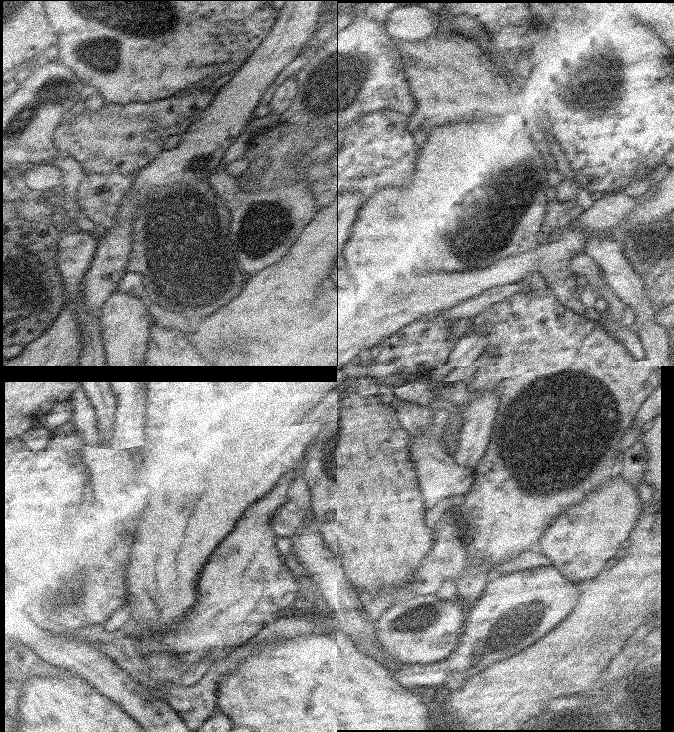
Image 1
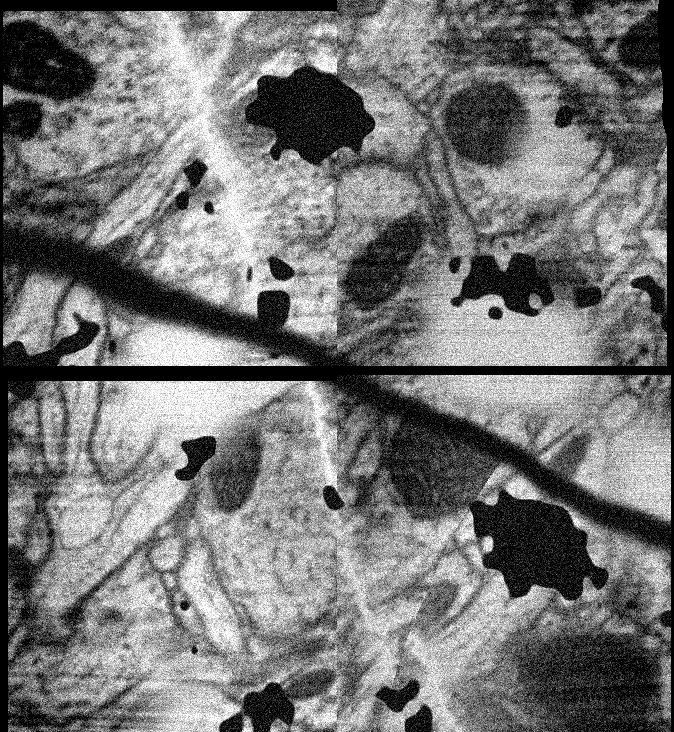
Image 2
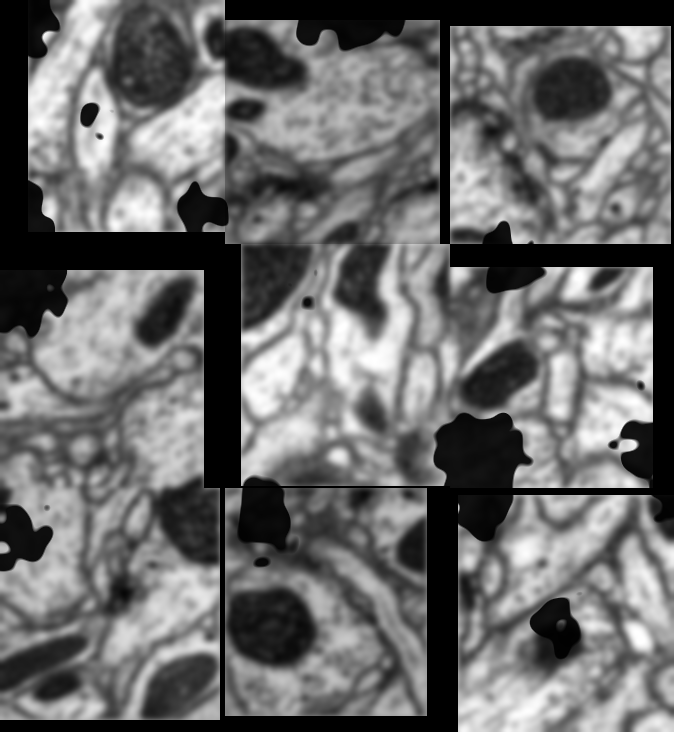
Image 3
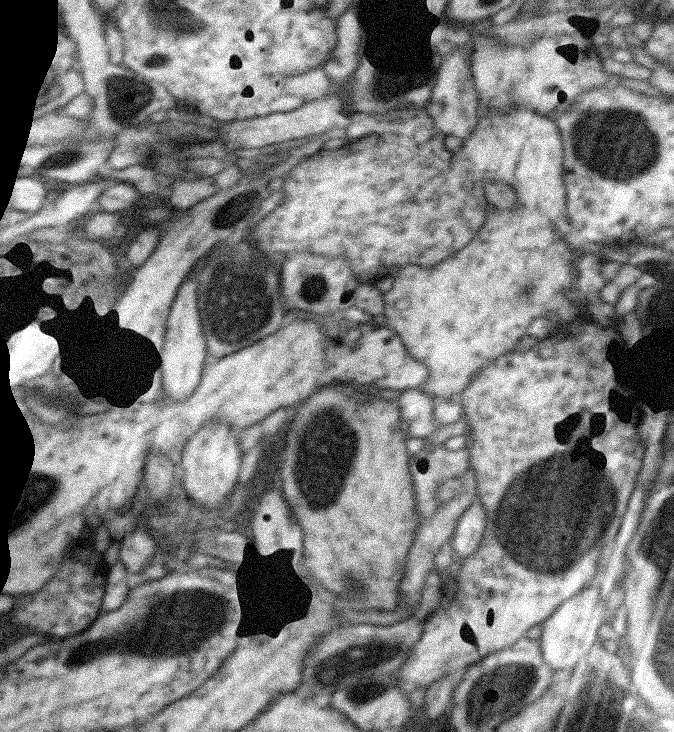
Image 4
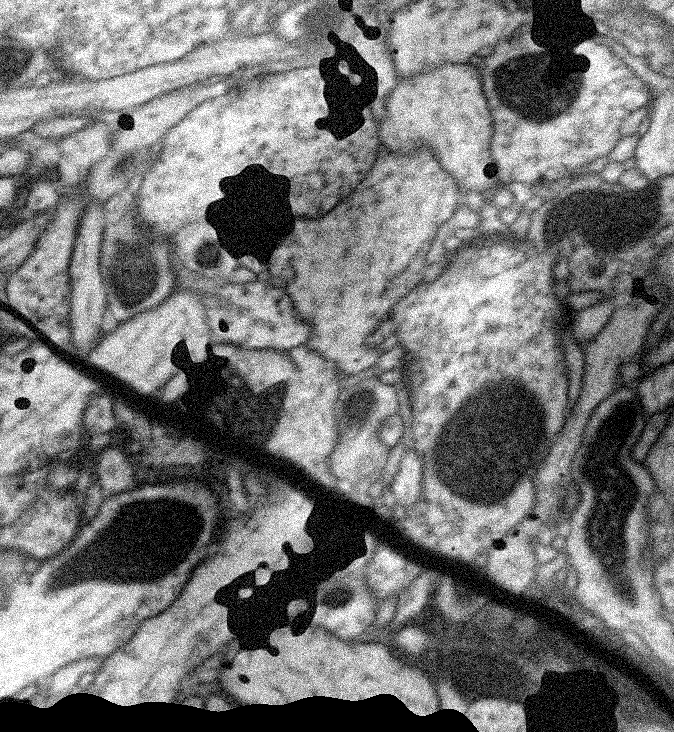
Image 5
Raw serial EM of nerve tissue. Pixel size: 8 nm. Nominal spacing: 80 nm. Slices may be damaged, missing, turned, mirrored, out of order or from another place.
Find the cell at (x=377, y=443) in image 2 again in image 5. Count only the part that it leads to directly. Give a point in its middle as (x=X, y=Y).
(x=407, y=487)

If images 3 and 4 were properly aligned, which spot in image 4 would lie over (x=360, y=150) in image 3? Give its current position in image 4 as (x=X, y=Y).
(x=271, y=109)

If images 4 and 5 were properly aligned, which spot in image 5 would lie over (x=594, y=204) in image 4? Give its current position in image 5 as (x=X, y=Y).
(x=517, y=143)

